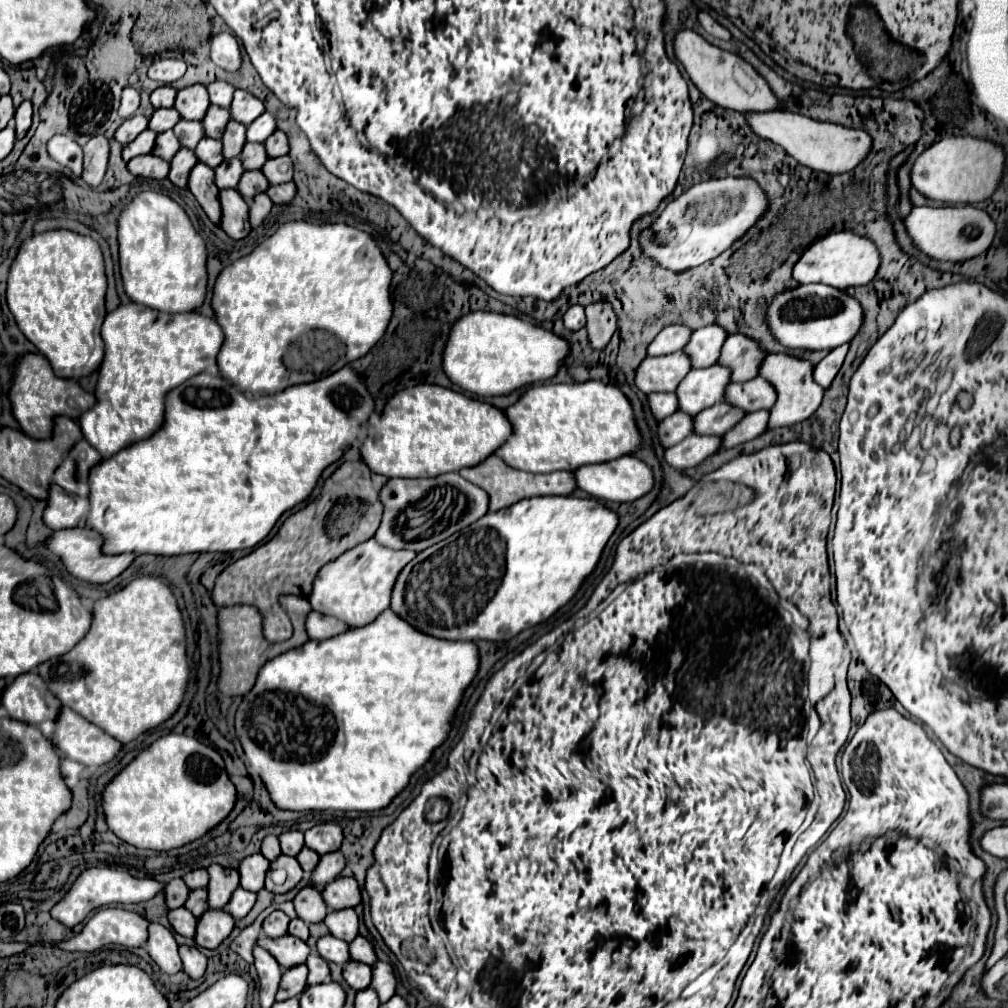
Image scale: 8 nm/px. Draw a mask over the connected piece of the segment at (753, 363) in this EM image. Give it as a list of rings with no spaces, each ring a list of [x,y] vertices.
[[[732,334],[726,338],[726,344],[722,346],[722,352],[716,360],[716,364],[722,364],[724,368],[730,368],[732,382],[746,382],[756,376],[760,362],[764,360],[764,352],[758,350],[758,346],[742,336]]]

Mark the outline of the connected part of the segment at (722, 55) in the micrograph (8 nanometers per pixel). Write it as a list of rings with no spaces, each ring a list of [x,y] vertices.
[[[688,28],[676,32],[674,56],[684,66],[690,80],[696,84],[696,88],[708,100],[712,100],[714,104],[718,104],[722,108],[736,110],[736,112],[762,112],[762,110],[780,108],[780,102],[772,94],[766,80],[750,64],[746,64],[736,54],[730,54],[726,50],[720,50],[720,48],[708,44],[702,36],[698,36],[696,32],[692,32]]]

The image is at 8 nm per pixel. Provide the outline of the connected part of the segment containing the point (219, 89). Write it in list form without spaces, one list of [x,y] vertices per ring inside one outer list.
[[[216,80],[212,84],[208,84],[208,94],[210,94],[210,102],[228,108],[232,102],[232,94],[234,94],[234,86],[230,86],[228,82]]]

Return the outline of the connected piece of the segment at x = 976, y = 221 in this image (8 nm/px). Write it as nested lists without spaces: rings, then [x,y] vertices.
[[[974,206],[912,208],[910,214],[904,218],[904,226],[906,226],[906,232],[908,232],[912,244],[916,246],[916,250],[920,250],[924,256],[940,260],[940,262],[942,260],[960,262],[960,260],[968,260],[968,258],[982,254],[992,244],[992,238],[996,232],[996,226],[990,220],[990,216],[984,210],[974,208]]]

